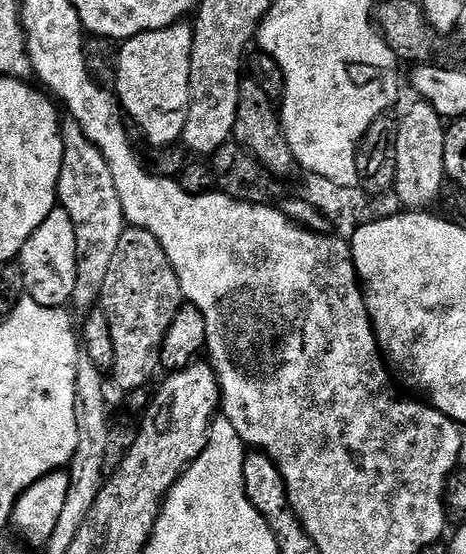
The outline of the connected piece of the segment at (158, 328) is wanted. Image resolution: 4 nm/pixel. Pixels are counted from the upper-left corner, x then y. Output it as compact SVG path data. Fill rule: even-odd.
M132 226L124 230L99 298L113 333L115 360L110 378L115 378L123 393L144 390L155 370L160 370L169 325L173 325L173 317L185 302L177 273L153 233Z

